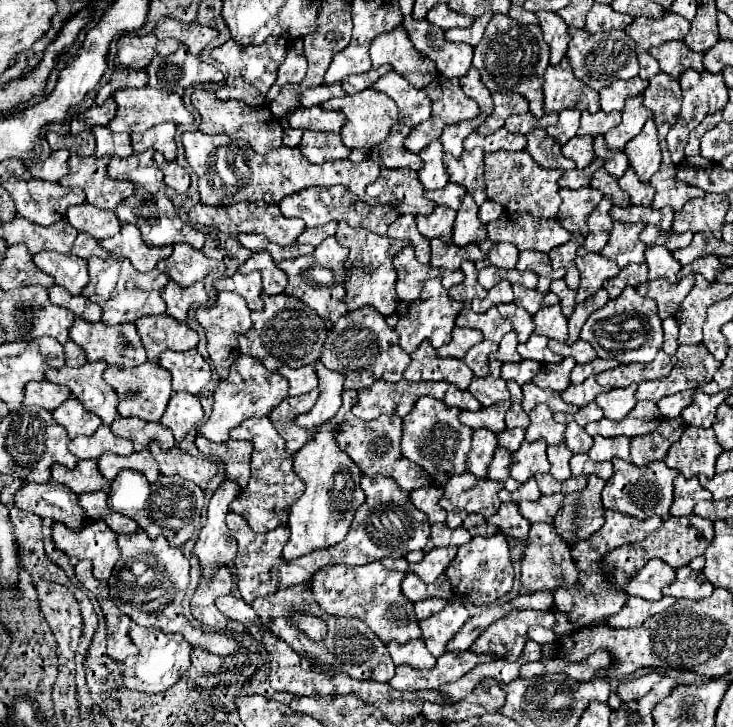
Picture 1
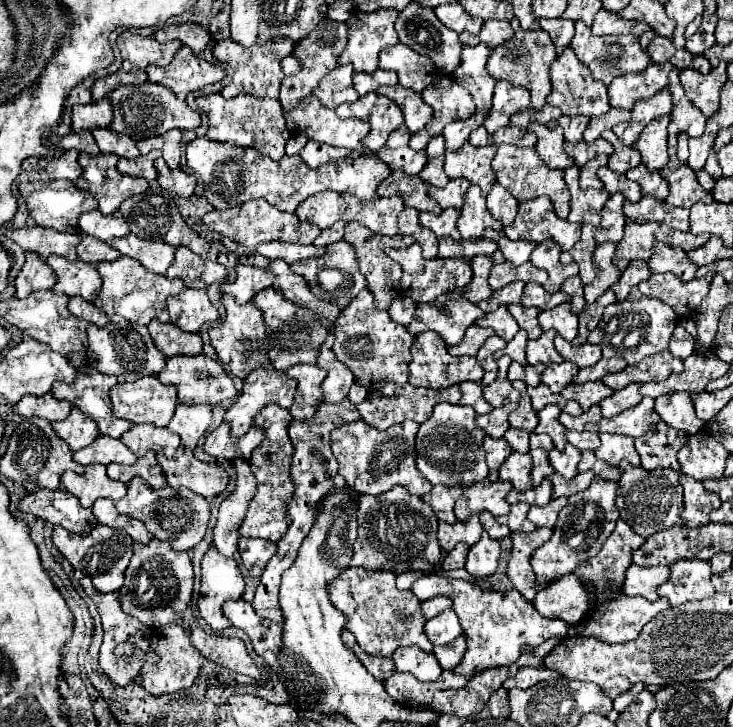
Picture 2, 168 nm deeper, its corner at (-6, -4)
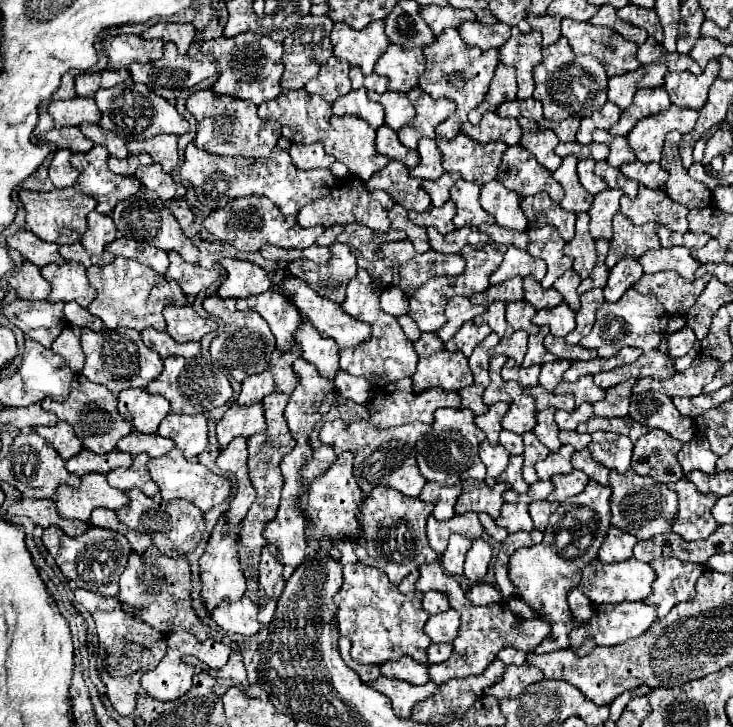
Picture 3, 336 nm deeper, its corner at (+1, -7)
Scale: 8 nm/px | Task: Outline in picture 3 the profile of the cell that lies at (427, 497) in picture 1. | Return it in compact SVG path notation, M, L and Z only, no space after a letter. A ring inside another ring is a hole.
M426 482L426 486L420 492L420 498L424 502L432 502L434 504L432 516L442 522L442 520L454 518L454 504L456 504L460 492L462 492L460 484L440 486L436 482Z

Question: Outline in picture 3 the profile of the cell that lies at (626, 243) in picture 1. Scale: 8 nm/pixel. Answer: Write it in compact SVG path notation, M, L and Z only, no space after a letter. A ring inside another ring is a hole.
M624 214L614 216L614 236L610 240L610 250L606 258L606 266L616 266L624 256L640 258L648 250L658 250L660 242L656 236L656 224L646 222L642 226L632 224Z

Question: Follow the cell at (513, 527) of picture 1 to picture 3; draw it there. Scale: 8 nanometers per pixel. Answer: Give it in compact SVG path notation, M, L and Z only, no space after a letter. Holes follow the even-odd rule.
M504 504L502 514L496 518L496 524L506 528L508 532L520 532L520 530L534 530L530 514L528 514L528 504Z

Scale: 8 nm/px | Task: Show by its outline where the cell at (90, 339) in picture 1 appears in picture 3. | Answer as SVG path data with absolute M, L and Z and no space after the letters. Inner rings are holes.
M102 328L100 332L94 330L82 330L82 350L86 354L86 364L82 374L96 384L104 384L114 394L126 390L126 388L146 388L150 380L154 380L158 374L162 374L162 358L144 346L140 332L122 328L120 330L108 330Z

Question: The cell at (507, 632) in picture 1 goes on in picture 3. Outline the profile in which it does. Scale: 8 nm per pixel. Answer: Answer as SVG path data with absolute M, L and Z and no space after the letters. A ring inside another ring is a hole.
M434 562L434 564L420 568L420 578L416 582L416 590L424 592L424 594L430 592L430 590L444 592L450 600L450 606L462 616L458 636L452 642L454 652L452 652L450 660L446 660L444 664L428 666L430 680L434 680L436 684L442 684L442 682L452 680L452 678L466 678L466 676L472 676L472 674L482 674L502 648L512 646L512 648L518 648L518 650L532 652L550 634L550 624L546 624L546 620L542 620L542 618L522 620L522 618L514 616L504 602L496 602L496 604L488 604L488 606L474 606L464 596L462 586L450 574L444 572L440 562Z

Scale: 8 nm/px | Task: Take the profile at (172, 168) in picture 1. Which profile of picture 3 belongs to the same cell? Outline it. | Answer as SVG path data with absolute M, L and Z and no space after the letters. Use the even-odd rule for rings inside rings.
M150 164L150 166L140 166L136 170L136 178L148 188L158 192L162 200L172 200L182 198L186 195L186 188L176 182L170 174L166 174L160 164Z

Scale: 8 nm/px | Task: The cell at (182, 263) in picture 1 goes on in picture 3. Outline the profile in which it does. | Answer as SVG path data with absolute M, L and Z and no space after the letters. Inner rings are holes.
M168 252L168 256L170 266L166 270L166 278L176 280L186 296L196 296L218 278L214 270L204 270L200 264L184 262L182 256L178 256L178 252Z

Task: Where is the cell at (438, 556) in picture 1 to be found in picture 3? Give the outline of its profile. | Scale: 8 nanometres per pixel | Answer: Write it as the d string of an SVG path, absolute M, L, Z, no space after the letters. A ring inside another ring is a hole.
M460 534L450 536L448 550L442 554L442 566L448 574L452 574L452 576L462 574L464 556L466 556L466 550L470 548L470 544L472 544L472 540L466 536L460 536Z

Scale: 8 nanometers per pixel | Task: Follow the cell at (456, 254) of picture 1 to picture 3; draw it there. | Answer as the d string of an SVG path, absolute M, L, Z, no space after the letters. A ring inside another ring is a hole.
M428 228L428 240L432 250L440 252L440 254L458 254L464 246L460 242L460 234L456 234L458 230L454 230L452 234L442 236L436 228Z

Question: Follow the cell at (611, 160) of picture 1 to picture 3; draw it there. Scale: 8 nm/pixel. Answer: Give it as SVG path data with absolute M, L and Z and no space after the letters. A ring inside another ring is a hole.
M618 136L618 138L614 138L614 140L610 142L610 156L606 158L606 162L608 162L610 166L620 168L622 164L630 164L630 162L634 162L634 160L636 160L636 156L634 156L634 152L630 150L630 144L628 144L626 138Z

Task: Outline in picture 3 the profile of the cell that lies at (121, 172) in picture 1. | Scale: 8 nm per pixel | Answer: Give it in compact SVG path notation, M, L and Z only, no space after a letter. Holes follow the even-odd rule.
M110 156L110 158L108 158L108 166L110 166L110 170L112 170L114 174L134 176L136 168L140 166L140 160L138 160L138 156L130 156L130 158L126 158L126 160L118 160L118 158Z

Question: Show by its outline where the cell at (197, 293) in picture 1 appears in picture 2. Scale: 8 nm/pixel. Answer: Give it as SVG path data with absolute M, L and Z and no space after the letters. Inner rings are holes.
M185 289L181 295L169 297L167 311L171 323L187 333L199 333L203 325L219 321L219 313L207 299L207 293L195 289Z

